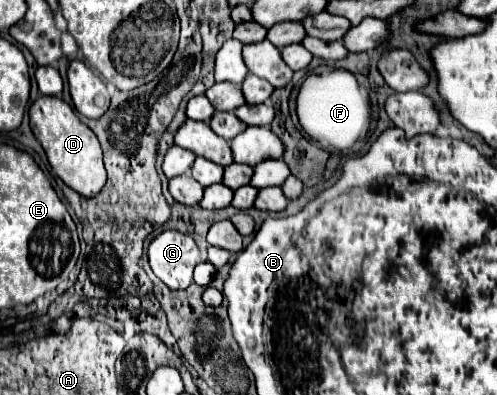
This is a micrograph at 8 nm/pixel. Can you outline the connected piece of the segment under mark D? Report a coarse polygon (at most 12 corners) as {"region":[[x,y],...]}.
{"region":[[40,95],[30,129],[84,197],[106,183],[102,149],[74,109]]}

